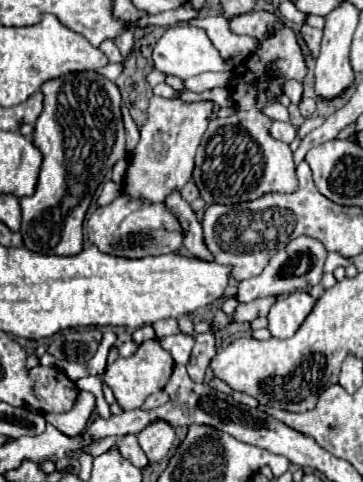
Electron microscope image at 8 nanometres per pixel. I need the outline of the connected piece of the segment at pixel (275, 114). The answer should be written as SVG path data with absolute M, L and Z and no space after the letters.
M274 103L262 109L262 112L273 120L288 122L290 117L286 107L280 103Z

